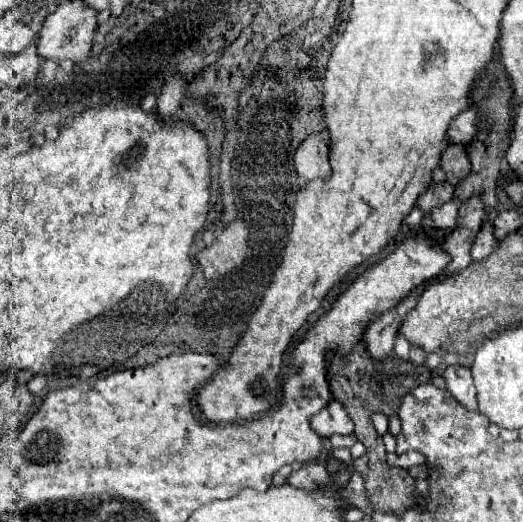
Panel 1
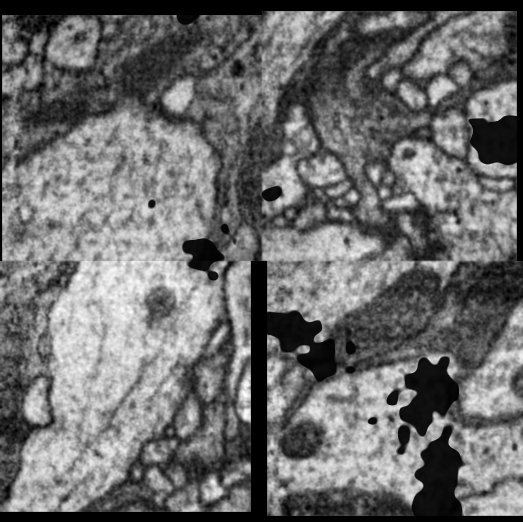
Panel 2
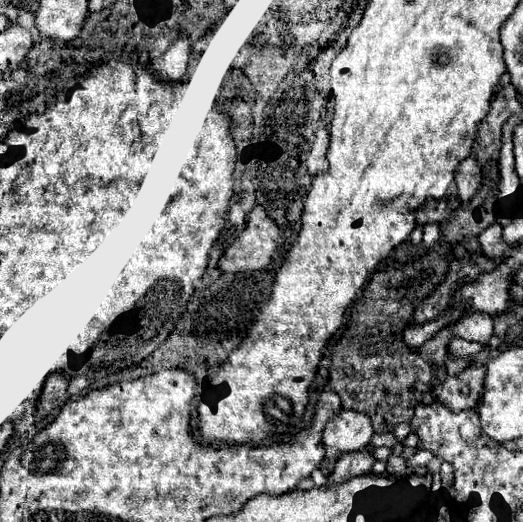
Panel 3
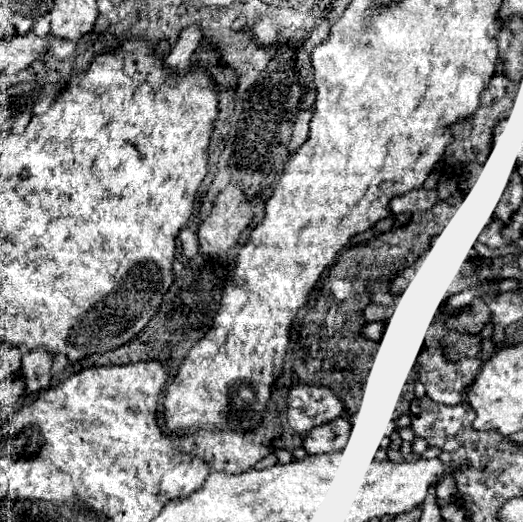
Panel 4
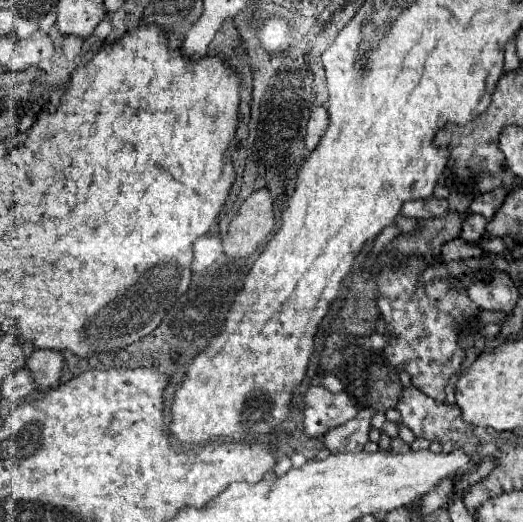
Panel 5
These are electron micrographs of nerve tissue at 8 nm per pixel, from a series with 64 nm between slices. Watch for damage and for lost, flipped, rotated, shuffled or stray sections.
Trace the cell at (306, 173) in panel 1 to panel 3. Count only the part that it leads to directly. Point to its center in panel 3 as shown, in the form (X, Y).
(317, 159)

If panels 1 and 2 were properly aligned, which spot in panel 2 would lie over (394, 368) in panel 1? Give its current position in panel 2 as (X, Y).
(387, 117)

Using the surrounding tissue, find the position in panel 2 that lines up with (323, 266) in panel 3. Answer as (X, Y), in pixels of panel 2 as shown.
(33, 504)

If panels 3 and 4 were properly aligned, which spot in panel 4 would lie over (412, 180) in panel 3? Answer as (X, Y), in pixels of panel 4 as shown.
(393, 170)

